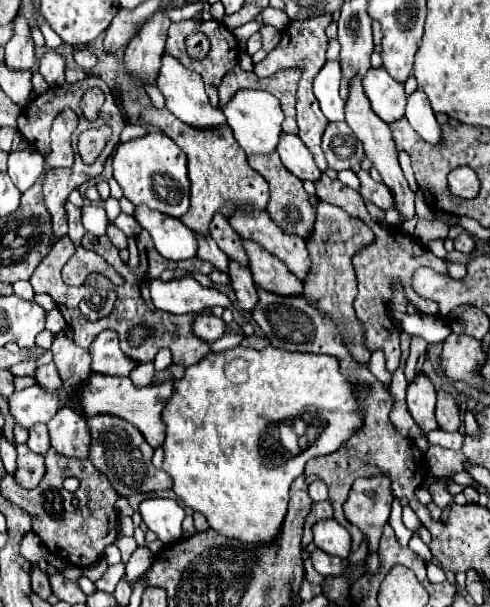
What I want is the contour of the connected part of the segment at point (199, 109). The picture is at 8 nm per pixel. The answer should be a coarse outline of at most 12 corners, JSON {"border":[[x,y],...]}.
{"border":[[162,57],[166,109],[194,129],[226,125],[208,105],[202,77]]}

